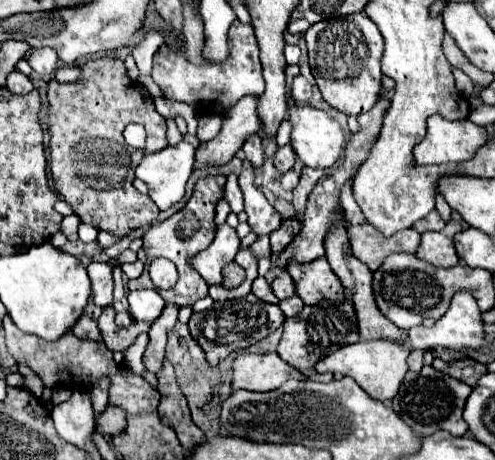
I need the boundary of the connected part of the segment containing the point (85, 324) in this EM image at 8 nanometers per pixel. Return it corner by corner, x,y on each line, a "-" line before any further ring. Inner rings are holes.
81,316
75,326
71,328
71,332
77,336
77,338
89,338
89,340
101,340
101,334
99,334
99,328
97,328
97,322
91,320
89,316

